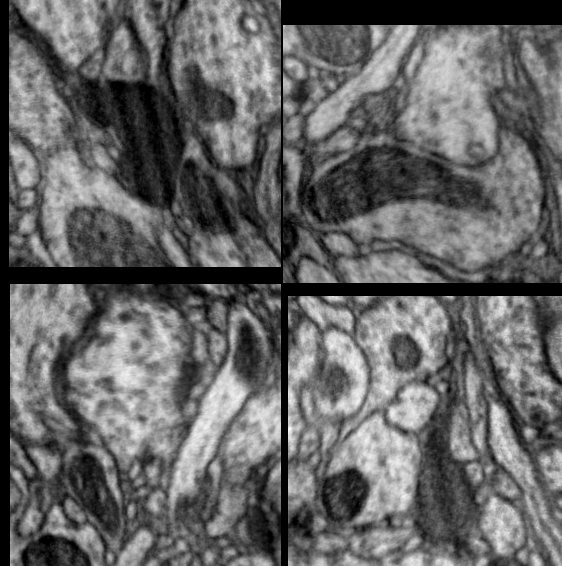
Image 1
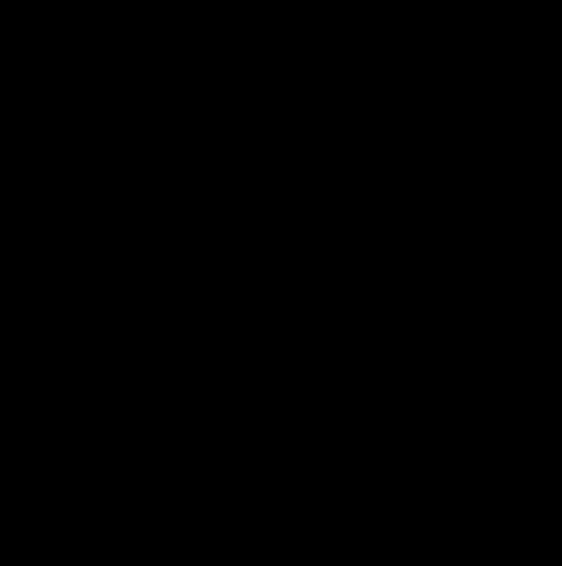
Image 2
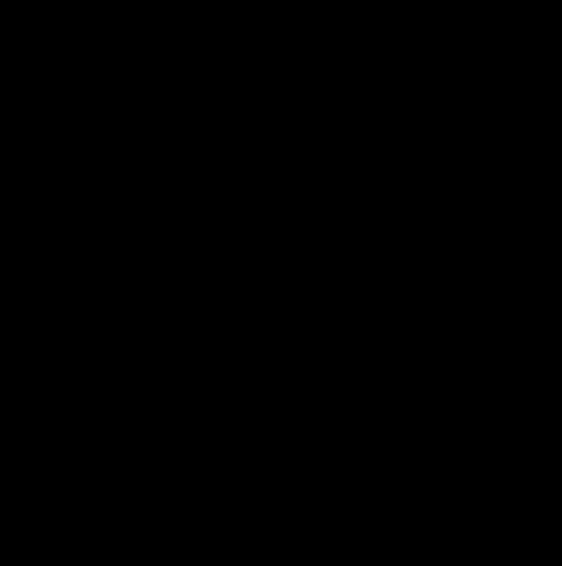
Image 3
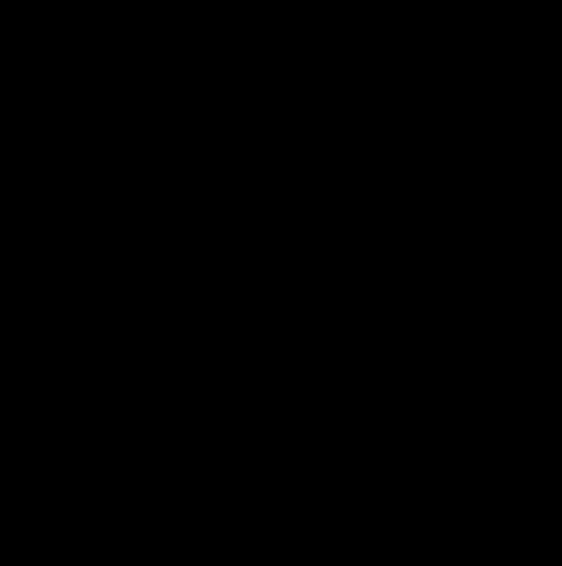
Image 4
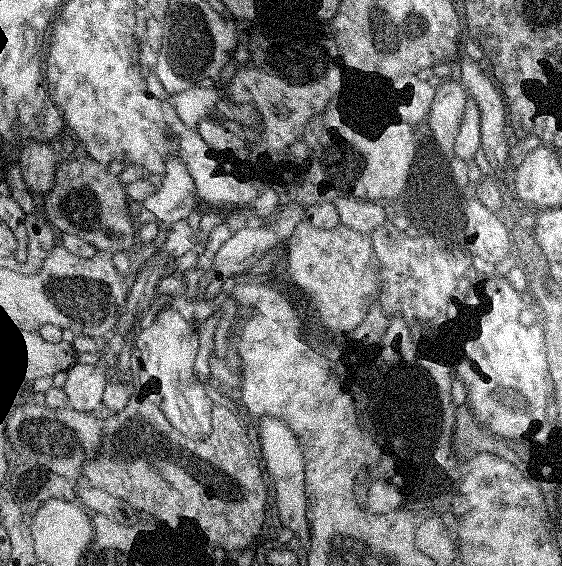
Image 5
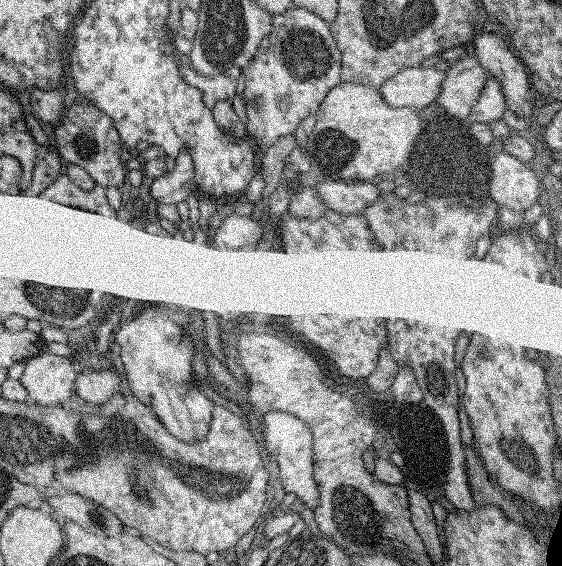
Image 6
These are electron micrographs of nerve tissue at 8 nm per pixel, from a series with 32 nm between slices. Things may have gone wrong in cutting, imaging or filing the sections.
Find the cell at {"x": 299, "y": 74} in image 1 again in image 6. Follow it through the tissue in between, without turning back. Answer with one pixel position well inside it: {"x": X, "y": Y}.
{"x": 16, "y": 323}

